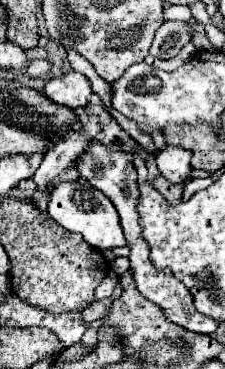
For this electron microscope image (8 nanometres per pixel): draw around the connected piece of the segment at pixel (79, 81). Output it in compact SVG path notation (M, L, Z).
M65 72L59 78L51 78L43 86L43 94L61 106L67 106L71 110L85 108L88 104L88 98L92 95L92 90L87 78L77 72Z

